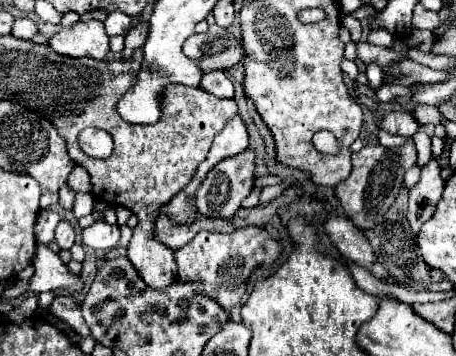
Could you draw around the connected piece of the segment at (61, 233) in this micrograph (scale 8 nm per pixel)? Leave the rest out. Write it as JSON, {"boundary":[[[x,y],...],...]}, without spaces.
{"boundary":[[[59,222],[57,230],[55,230],[55,242],[57,242],[57,246],[63,248],[63,250],[69,250],[73,246],[73,238],[75,238],[73,226],[69,222]]]}

